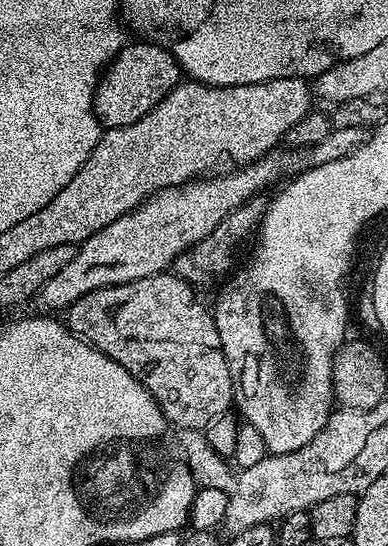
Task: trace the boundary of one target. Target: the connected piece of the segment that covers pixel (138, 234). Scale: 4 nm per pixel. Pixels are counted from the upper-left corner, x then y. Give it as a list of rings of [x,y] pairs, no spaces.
[[[359,126],[333,128],[329,136],[323,138],[323,142],[302,147],[294,156],[289,152],[274,150],[247,165],[234,167],[229,170],[233,172],[225,172],[222,176],[213,174],[208,178],[191,180],[178,188],[164,188],[156,192],[138,208],[123,214],[123,218],[115,218],[111,226],[103,226],[103,230],[83,241],[77,248],[75,258],[71,258],[71,262],[67,262],[67,266],[63,266],[63,270],[59,270],[59,274],[55,274],[55,278],[51,278],[51,282],[47,282],[47,286],[37,292],[36,311],[41,314],[61,314],[76,300],[83,298],[83,294],[170,271],[178,258],[203,242],[203,238],[207,238],[207,234],[211,234],[211,230],[215,230],[223,218],[230,216],[247,201],[260,197],[260,192],[271,187],[284,174],[285,168],[290,168],[290,173],[296,174],[327,162],[335,162],[335,158],[351,154],[366,138],[366,129]]]

